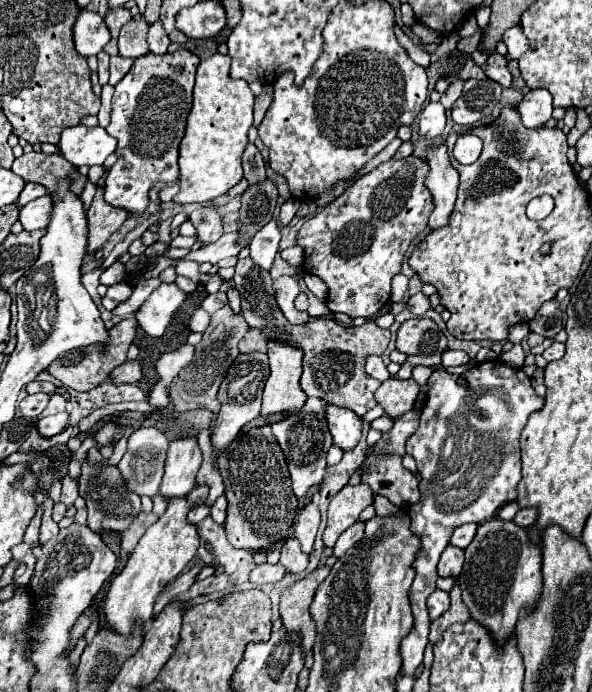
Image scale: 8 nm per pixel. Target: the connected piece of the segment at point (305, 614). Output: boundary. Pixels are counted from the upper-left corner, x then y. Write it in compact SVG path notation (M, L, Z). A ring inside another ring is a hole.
M318 566L306 578L298 580L296 584L284 588L280 596L280 616L288 630L300 630L302 634L302 650L308 652L314 646L316 638L316 624L310 616L310 604L316 592L316 586L328 576L330 566Z

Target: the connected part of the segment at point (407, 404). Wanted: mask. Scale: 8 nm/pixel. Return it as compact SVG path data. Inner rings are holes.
M388 378L376 390L376 400L388 416L398 418L400 414L414 408L414 400L418 392L420 392L420 386L412 378L410 380Z

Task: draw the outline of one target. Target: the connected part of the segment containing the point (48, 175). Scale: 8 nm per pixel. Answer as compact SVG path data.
M30 152L22 154L20 158L14 160L12 172L24 178L26 182L36 182L42 184L48 194L56 194L58 184L62 180L68 180L68 176L74 176L74 182L70 182L70 188L74 194L82 194L86 176L78 172L70 162L64 162L62 154L44 154L44 152Z

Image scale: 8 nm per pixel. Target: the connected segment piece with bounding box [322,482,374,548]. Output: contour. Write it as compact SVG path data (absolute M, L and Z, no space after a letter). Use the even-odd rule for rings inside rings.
M360 482L360 484L346 484L330 502L328 508L328 526L324 530L322 542L324 546L334 546L334 542L338 540L338 536L352 526L360 512L370 506L374 502L374 494L370 490L368 484Z

